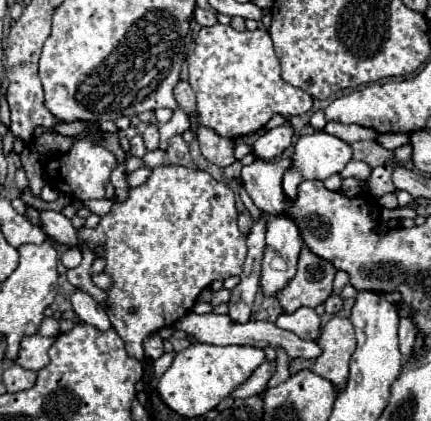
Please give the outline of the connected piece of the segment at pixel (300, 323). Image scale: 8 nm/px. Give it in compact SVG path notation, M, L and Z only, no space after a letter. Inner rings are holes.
M299 308L293 314L281 314L275 324L305 340L317 340L321 334L321 320L313 308Z

